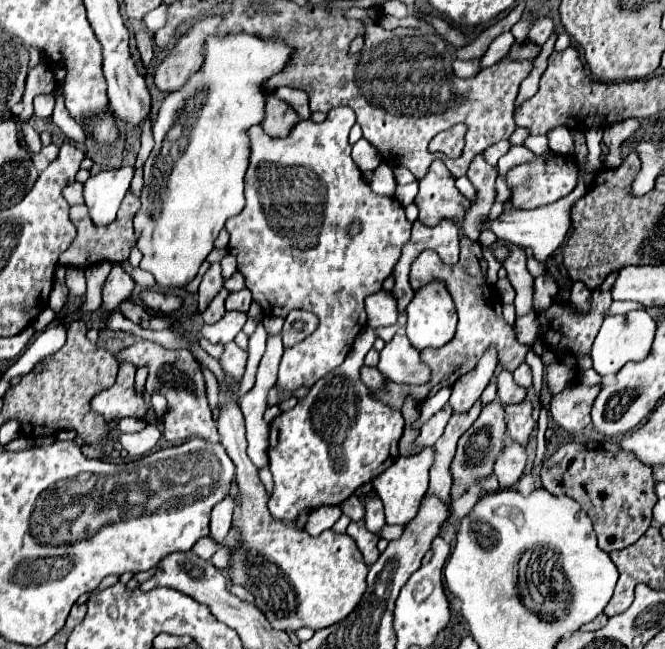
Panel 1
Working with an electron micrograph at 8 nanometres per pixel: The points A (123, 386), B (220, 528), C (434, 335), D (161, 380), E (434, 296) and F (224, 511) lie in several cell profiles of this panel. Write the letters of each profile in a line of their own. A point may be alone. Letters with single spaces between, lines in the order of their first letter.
A
B F
C E
D

